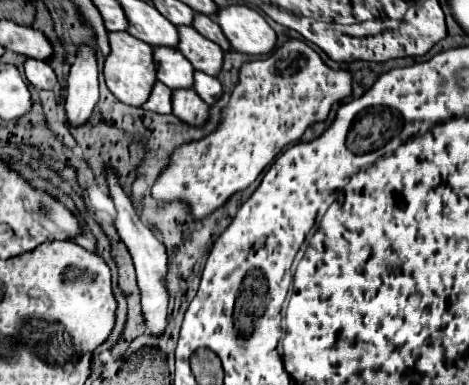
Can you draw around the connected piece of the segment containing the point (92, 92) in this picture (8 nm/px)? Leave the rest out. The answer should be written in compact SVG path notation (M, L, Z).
M80 46L68 74L66 116L72 126L80 126L90 118L98 102L98 60L96 50Z

